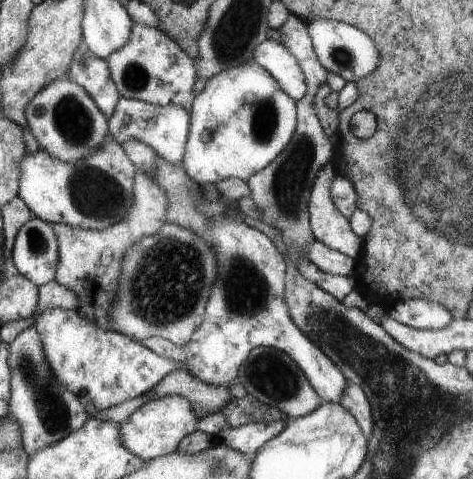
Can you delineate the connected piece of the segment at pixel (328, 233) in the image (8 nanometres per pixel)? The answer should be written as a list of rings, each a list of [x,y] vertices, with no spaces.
[[[327,161],[315,175],[315,181],[313,181],[313,187],[311,187],[311,191],[309,191],[309,201],[307,203],[311,233],[313,233],[313,237],[323,243],[323,245],[335,251],[340,251],[351,259],[357,260],[363,247],[362,238],[357,237],[357,235],[351,231],[348,218],[343,217],[340,211],[335,209],[335,205],[333,205],[333,201],[331,201],[331,195],[329,195],[331,181],[333,181],[335,176],[336,172],[334,171],[333,161]]]

